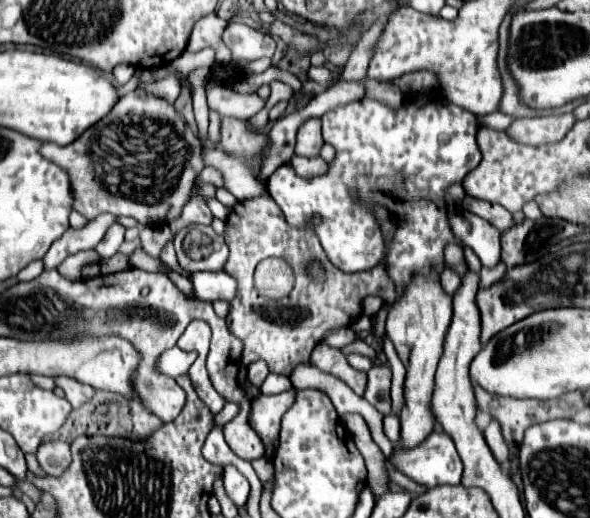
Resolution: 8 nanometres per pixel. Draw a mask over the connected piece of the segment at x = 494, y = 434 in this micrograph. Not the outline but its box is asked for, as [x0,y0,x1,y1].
[485,420,509,474]

